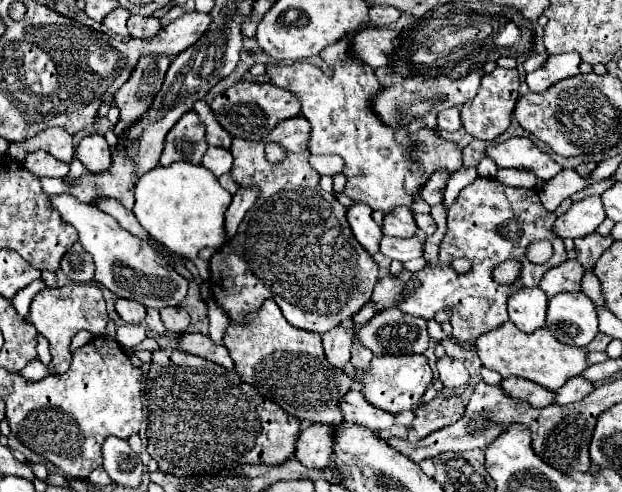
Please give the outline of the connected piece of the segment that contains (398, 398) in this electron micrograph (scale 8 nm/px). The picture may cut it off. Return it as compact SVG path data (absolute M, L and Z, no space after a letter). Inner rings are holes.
M403 354L403 356L375 356L367 370L355 370L351 364L347 364L347 368L345 368L345 372L351 374L351 378L361 376L361 392L363 392L365 400L375 404L375 408L381 408L381 410L391 412L391 414L397 414L403 410L413 410L433 380L433 372L431 372L427 358L423 354L421 356L419 354L413 354L413 356L407 356L407 354Z

